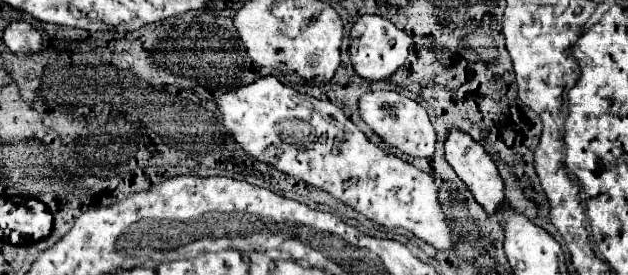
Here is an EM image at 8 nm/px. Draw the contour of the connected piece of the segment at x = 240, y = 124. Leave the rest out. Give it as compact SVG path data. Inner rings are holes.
M266 75L252 85L222 95L218 99L218 107L222 111L228 135L238 141L254 159L266 161L294 179L306 181L308 185L332 193L342 203L354 207L358 213L384 227L408 229L416 237L430 241L430 245L440 251L452 249L452 235L446 225L446 217L440 211L434 179L428 173L404 163L396 155L384 151L380 145L372 143L334 103L298 93L296 89L280 83L274 75Z

